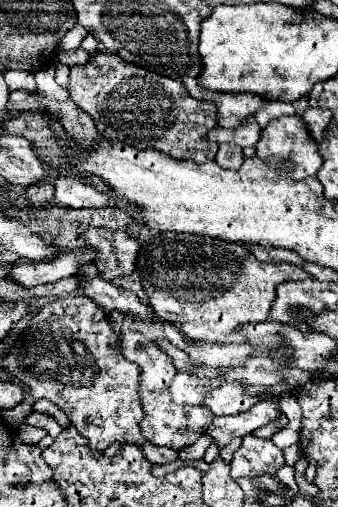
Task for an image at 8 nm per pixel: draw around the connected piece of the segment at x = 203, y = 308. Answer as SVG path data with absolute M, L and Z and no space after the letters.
M155 234L149 240L141 242L141 250L135 262L135 270L141 276L145 294L149 298L149 304L153 306L155 314L171 322L175 326L181 326L181 330L191 340L209 340L217 344L231 344L231 342L245 342L245 336L237 332L239 326L249 322L265 322L271 306L275 302L275 286L287 280L301 280L309 274L293 264L281 262L281 264L269 264L259 262L239 244L221 242L207 236L197 234Z

